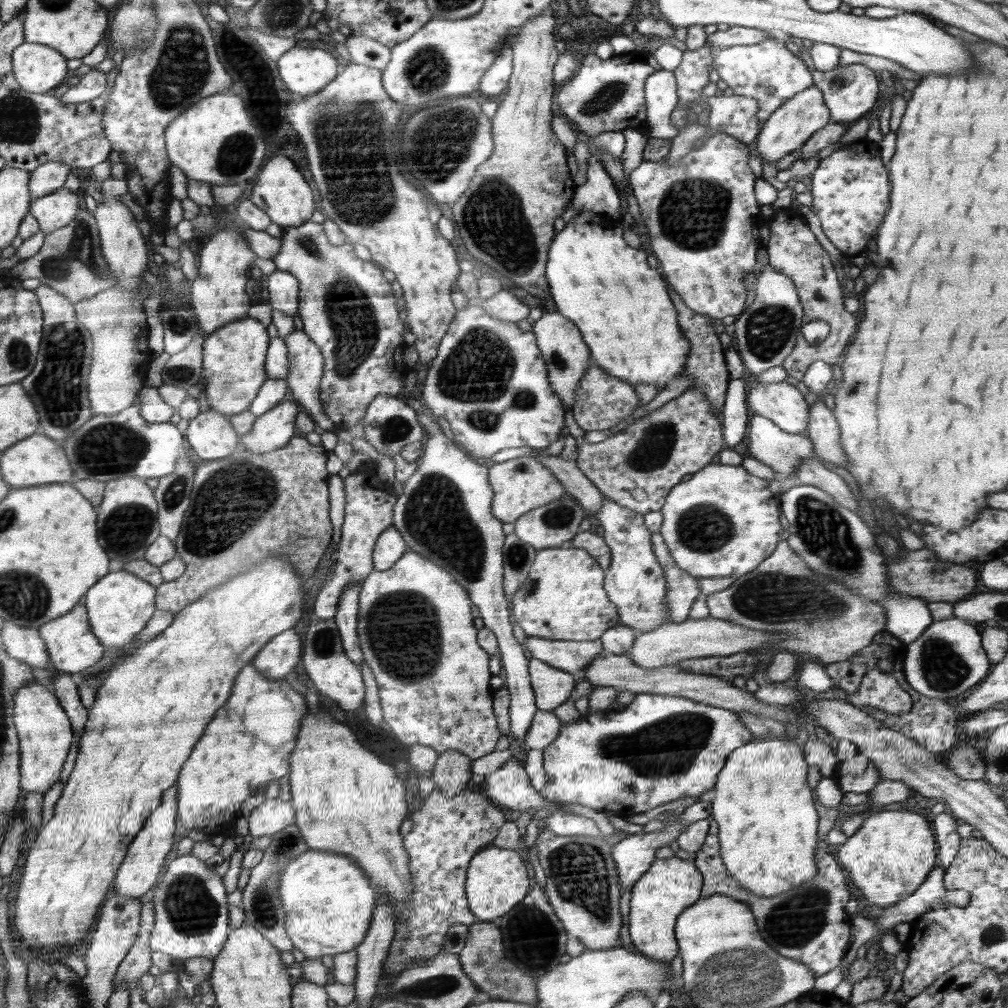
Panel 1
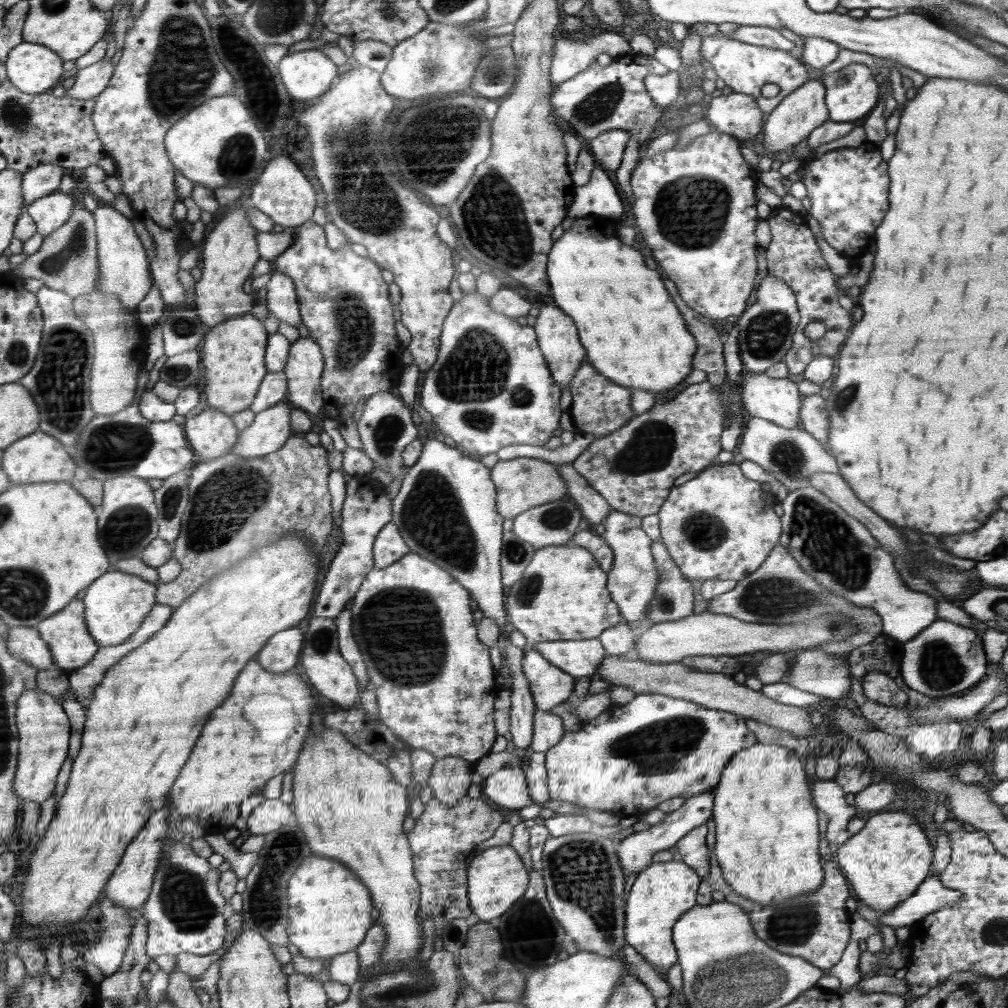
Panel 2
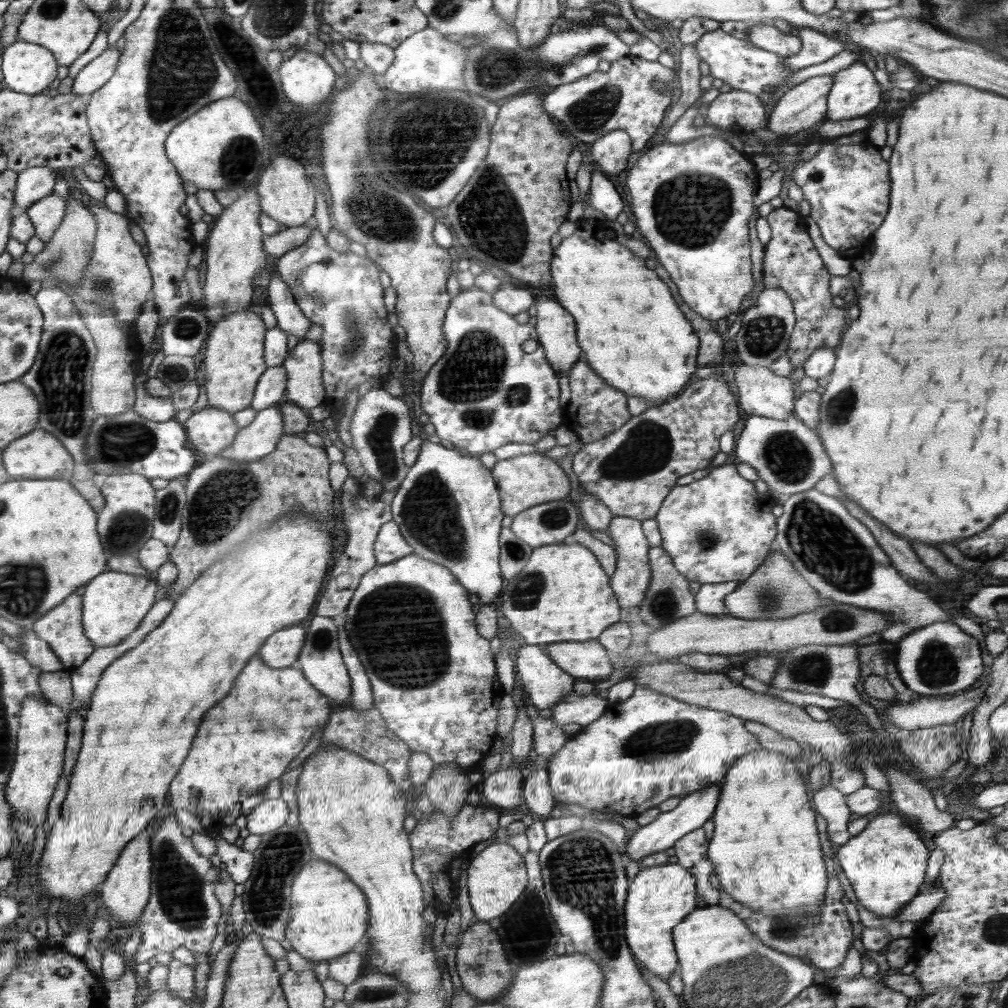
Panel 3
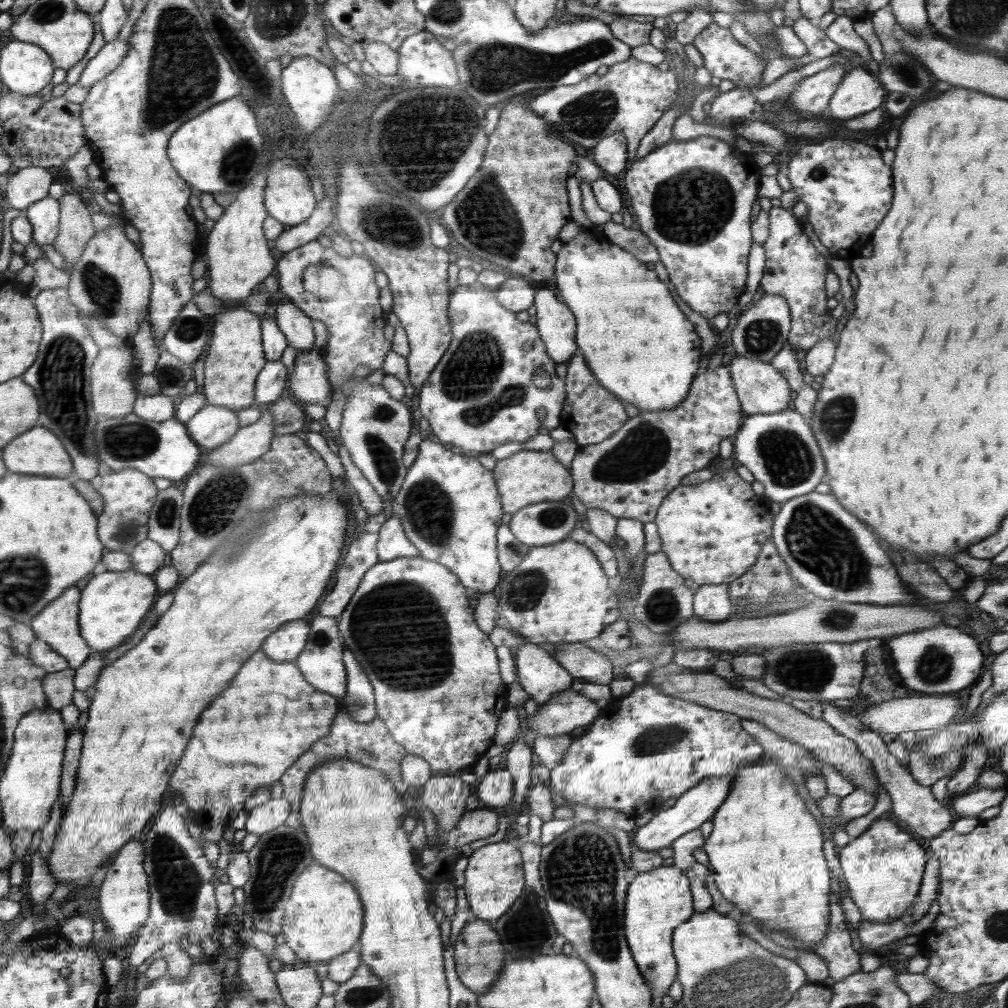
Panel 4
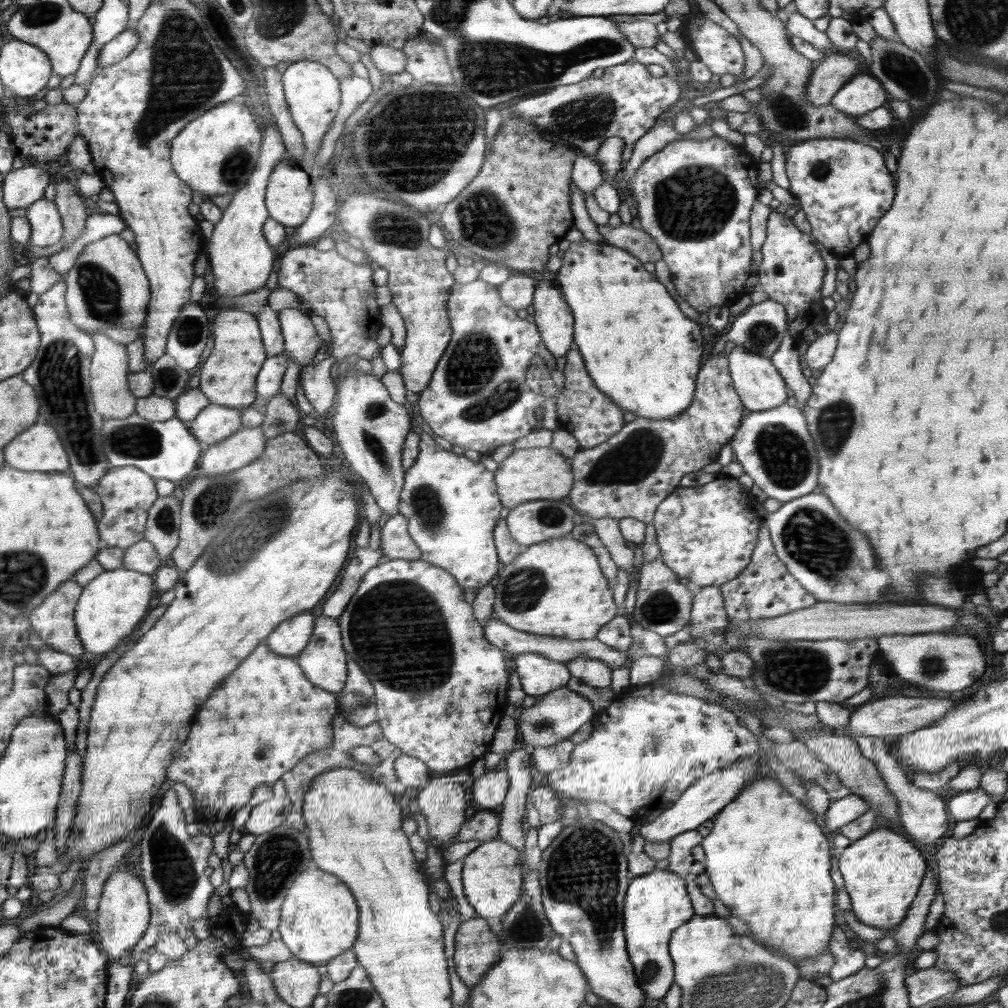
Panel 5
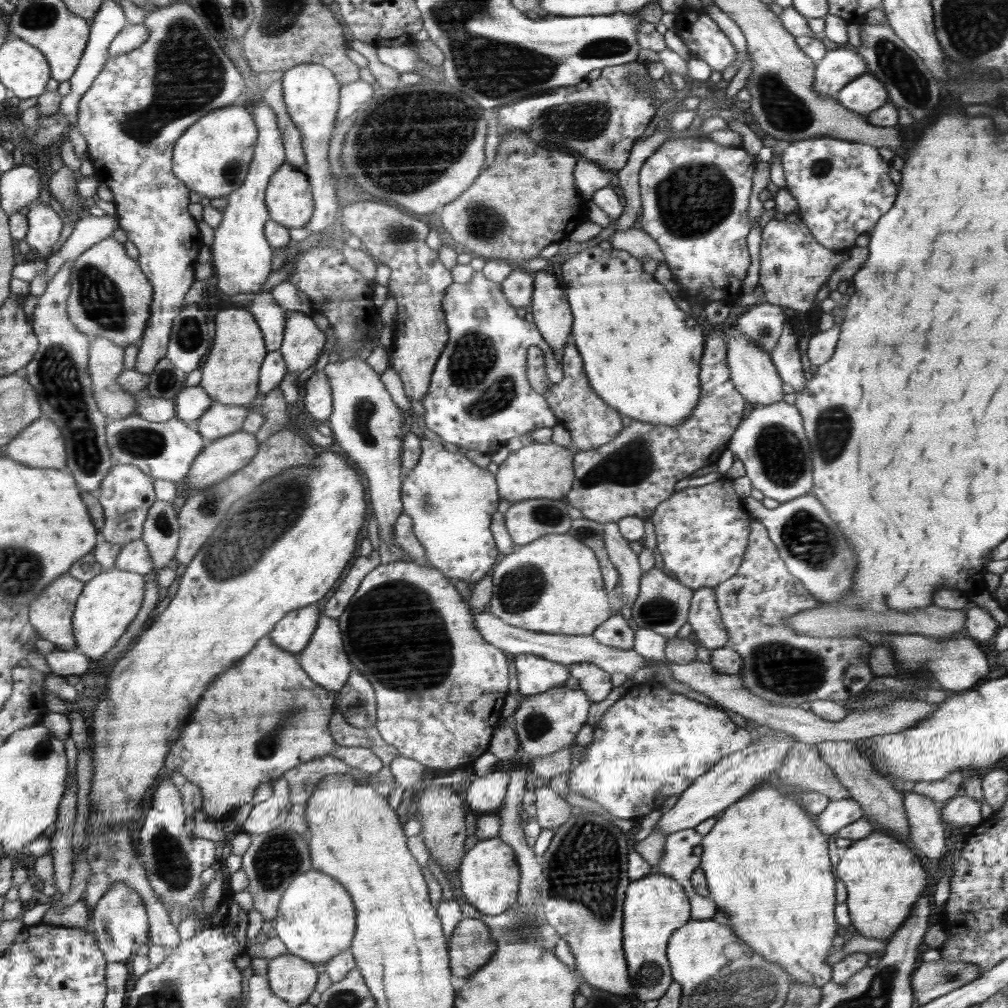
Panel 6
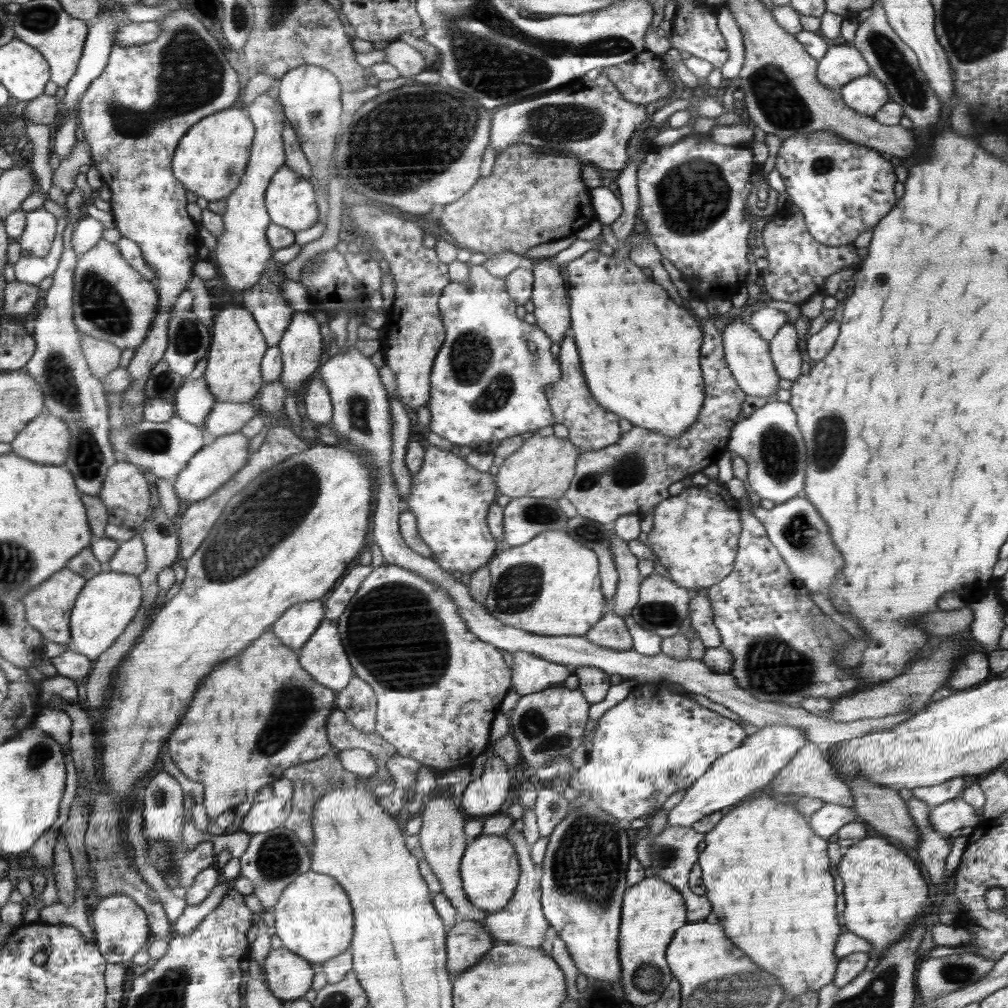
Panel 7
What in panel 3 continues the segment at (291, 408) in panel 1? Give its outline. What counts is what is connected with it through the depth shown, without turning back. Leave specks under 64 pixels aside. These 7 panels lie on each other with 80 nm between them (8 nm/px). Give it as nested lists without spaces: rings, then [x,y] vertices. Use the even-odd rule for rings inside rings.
[[[279,407],[257,411],[254,420],[237,432],[233,443],[218,457],[242,461],[255,461],[270,455],[285,435],[285,422]]]

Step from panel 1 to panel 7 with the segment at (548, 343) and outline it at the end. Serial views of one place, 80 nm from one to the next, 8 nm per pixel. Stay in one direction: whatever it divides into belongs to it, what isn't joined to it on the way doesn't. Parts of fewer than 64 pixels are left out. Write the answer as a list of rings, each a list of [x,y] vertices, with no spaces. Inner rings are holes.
[[[540,258],[534,263],[533,271],[536,277],[534,292],[532,293],[532,304],[534,304],[534,316],[536,324],[549,336],[554,343],[559,343],[567,334],[570,328],[570,315],[568,312],[568,297],[566,296],[566,286],[564,286],[564,276],[560,274],[560,265],[550,265],[546,263],[547,258]]]

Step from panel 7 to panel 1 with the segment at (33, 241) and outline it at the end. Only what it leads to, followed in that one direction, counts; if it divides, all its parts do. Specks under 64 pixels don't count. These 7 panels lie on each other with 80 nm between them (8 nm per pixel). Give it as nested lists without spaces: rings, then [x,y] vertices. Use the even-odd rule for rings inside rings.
[[[64,186],[38,200],[33,200],[29,210],[29,215],[39,222],[40,232],[46,235],[72,223],[78,213],[78,196]]]

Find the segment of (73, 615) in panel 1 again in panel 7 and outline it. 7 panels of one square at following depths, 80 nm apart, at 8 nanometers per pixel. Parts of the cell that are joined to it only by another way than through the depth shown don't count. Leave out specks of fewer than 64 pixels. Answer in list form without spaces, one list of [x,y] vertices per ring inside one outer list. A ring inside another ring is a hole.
[[[66,566],[62,568],[62,571],[46,580],[40,587],[23,596],[25,619],[35,629],[38,629],[38,632],[41,632],[45,641],[58,642],[58,644],[68,644],[70,642],[70,613],[86,582],[85,577],[74,573]]]

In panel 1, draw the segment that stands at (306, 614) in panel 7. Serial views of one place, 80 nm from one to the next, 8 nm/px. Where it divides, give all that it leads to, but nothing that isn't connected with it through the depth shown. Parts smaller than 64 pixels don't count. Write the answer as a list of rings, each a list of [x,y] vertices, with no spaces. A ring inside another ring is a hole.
[[[294,629],[270,639],[253,658],[252,665],[268,679],[280,681],[300,660],[302,640]]]

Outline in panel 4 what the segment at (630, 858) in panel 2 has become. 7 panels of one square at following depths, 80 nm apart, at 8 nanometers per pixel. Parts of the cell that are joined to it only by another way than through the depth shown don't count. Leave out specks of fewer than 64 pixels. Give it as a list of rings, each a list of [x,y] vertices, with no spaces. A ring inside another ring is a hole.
[[[734,772],[722,776],[710,776],[701,780],[694,788],[690,788],[678,798],[671,808],[664,811],[660,810],[648,824],[638,828],[631,844],[635,844],[638,848],[646,851],[657,851],[661,848],[670,847],[682,835],[688,834],[690,831],[696,831],[702,823],[713,819],[717,808],[730,796],[734,782],[736,782]]]

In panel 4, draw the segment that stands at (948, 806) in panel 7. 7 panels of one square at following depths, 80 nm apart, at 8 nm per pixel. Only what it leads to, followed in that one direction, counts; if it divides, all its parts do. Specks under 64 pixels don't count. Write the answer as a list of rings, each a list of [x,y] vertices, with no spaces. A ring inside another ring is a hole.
[[[1007,786],[1002,789],[978,789],[975,792],[967,793],[962,797],[952,800],[954,810],[961,818],[977,817],[980,812],[998,806],[1006,796]]]

